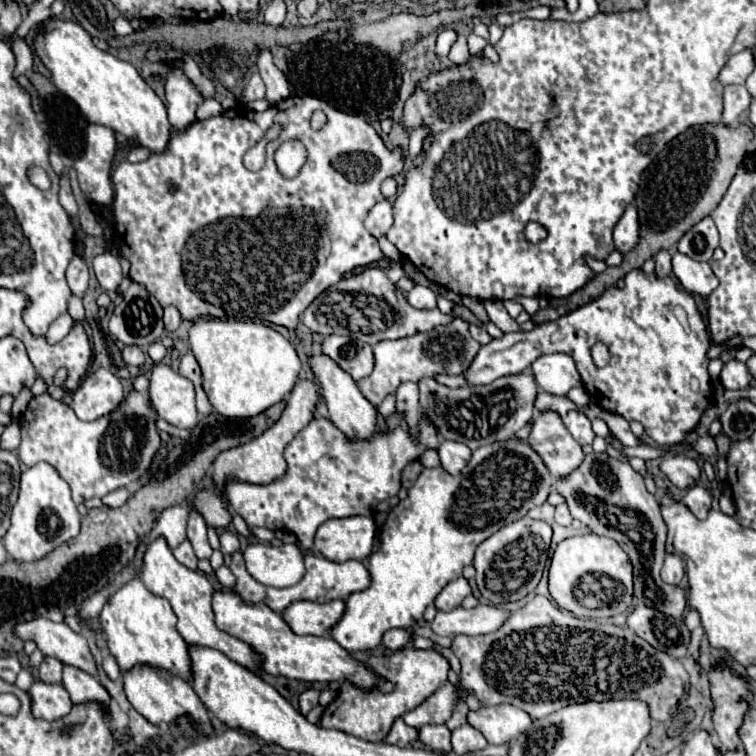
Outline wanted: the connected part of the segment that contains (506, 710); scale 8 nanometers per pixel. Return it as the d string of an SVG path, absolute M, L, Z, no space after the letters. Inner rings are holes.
M493 705L471 711L469 723L479 729L491 745L503 745L517 739L533 723L533 719L519 707Z

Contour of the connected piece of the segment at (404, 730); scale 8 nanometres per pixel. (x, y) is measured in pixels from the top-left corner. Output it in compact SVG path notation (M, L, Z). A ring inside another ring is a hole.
M401 717L395 719L385 743L391 743L391 745L399 745L399 747L407 747L409 743L413 743L417 739L417 729L415 727L409 727Z

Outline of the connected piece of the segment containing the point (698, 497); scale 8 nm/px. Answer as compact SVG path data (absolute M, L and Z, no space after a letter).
M693 485L687 489L683 503L693 511L693 515L697 515L697 519L705 519L711 509L711 495L703 487Z

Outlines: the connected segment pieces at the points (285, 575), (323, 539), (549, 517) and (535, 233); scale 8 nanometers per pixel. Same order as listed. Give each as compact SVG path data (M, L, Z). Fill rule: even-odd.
M251 543L243 557L251 577L263 585L291 587L305 575L303 551L299 545L271 547L263 543Z
M355 515L345 519L329 519L317 529L313 551L335 563L349 559L363 561L371 555L373 537L375 521L371 517Z
M543 503L541 507L533 507L533 511L529 511L529 517L531 517L531 519L541 519L541 521L551 523L551 521L553 521L553 511L555 511L553 505Z
M529 223L529 225L525 227L525 235L527 235L527 239L529 239L529 241L537 243L537 241L545 239L547 231L545 231L541 225L537 225L537 223Z

